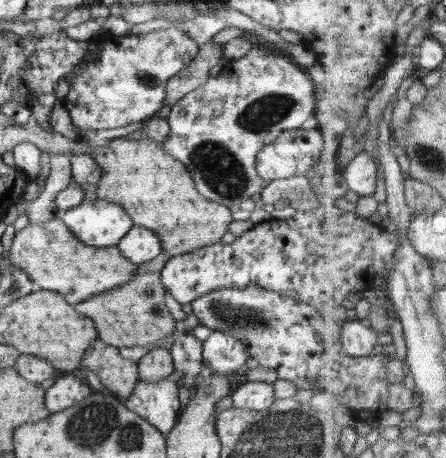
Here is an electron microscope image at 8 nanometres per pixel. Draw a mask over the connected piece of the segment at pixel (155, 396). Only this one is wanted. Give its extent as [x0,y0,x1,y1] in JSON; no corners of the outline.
[123,376,179,436]

